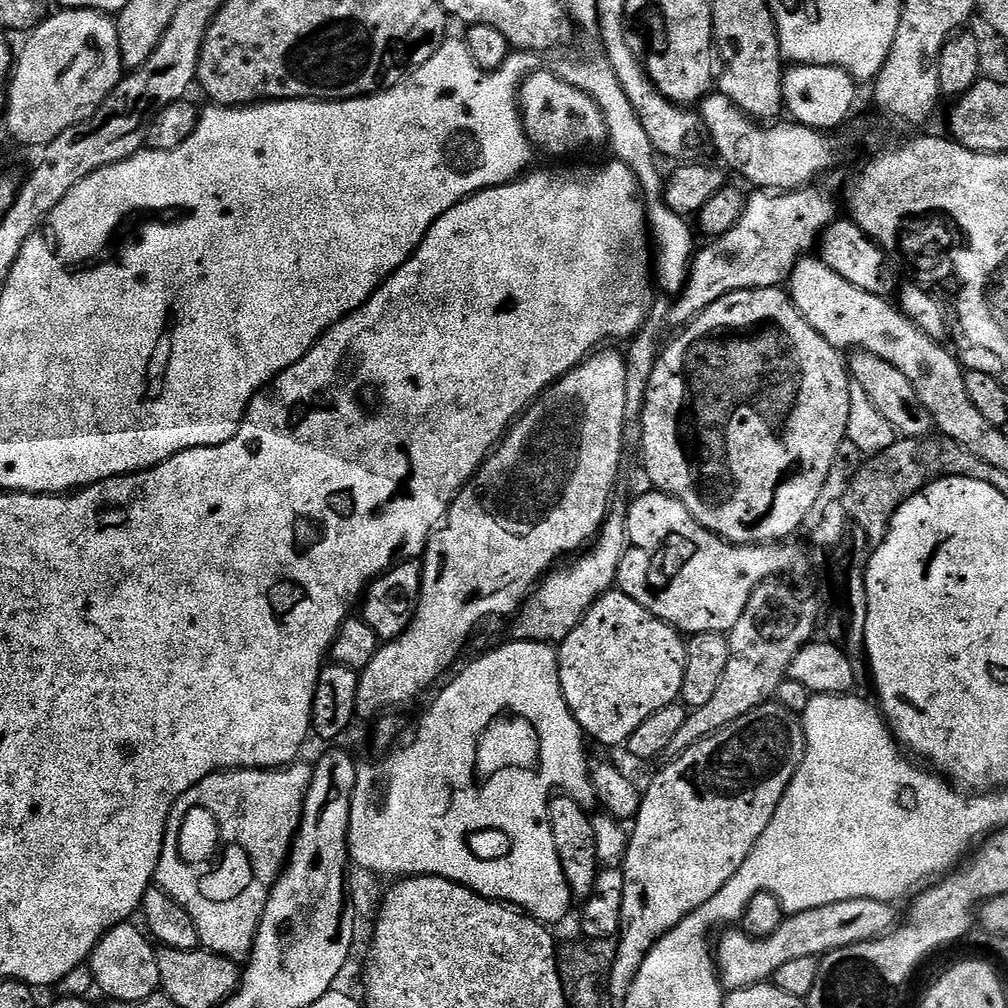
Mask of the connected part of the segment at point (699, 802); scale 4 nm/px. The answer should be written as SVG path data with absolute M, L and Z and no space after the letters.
M760 704L742 714L742 718L722 726L722 730L673 755L673 760L649 782L648 789L643 789L640 809L636 819L631 821L622 857L624 889L620 930L615 941L612 973L606 976L607 995L609 992L616 1002L623 1001L630 990L632 979L649 949L678 922L702 907L734 876L766 830L798 763L798 740L792 737L792 720L793 713L787 712L780 704Z

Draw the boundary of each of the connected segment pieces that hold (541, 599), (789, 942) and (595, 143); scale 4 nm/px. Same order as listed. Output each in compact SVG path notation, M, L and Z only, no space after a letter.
M613 503L591 547L581 551L575 558L553 567L528 593L518 608L520 617L516 620L516 628L520 631L517 632L519 639L533 642L565 640L570 630L574 630L574 626L578 626L578 622L588 612L588 607L599 596L613 591L616 584L616 570L624 557L627 543L624 530L625 515L625 505Z
M850 898L846 902L830 902L826 906L785 915L784 921L768 936L750 936L743 930L721 931L720 941L717 939L714 944L718 979L728 990L749 988L771 981L778 966L784 966L786 962L811 956L819 958L835 948L875 939L897 923L896 912L892 908L887 900Z
M555 71L529 72L520 85L518 103L529 145L536 150L541 148L548 156L580 156L583 152L603 149L608 143L608 131L598 102L577 92L571 84L565 84Z

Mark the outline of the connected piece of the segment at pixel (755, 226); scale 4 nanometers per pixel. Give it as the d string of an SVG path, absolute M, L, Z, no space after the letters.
M805 186L791 192L776 190L756 190L744 201L744 212L741 218L729 232L719 237L709 248L701 247L692 258L692 269L688 281L680 291L680 295L671 301L668 309L668 325L672 330L679 330L695 318L699 312L706 310L718 298L726 294L734 294L751 288L779 288L789 279L793 265L808 248L817 243L820 233L837 219L836 204L824 192L819 192L816 186Z

